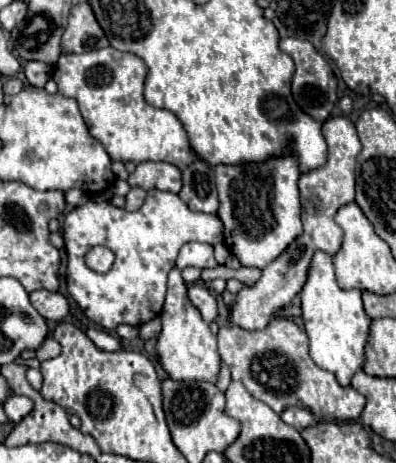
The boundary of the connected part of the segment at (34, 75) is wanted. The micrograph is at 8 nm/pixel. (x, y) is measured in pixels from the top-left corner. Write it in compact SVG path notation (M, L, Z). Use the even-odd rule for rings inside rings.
M27 61L23 67L23 73L33 87L43 87L47 83L47 79L51 77L49 65L39 63L39 61Z

